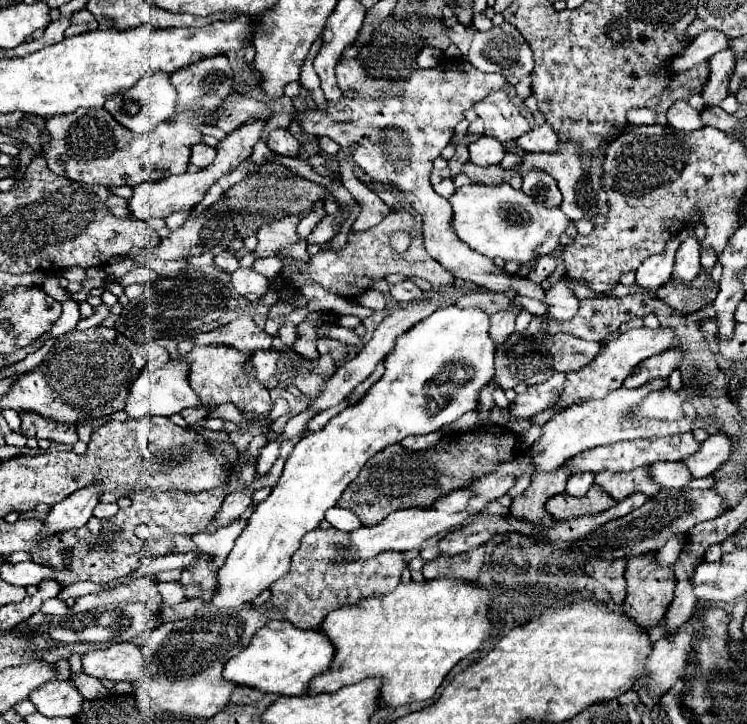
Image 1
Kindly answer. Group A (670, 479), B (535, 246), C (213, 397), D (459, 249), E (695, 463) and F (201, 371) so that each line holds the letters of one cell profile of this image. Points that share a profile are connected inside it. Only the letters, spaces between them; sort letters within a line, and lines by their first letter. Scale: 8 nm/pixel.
A
B
C F
D
E

